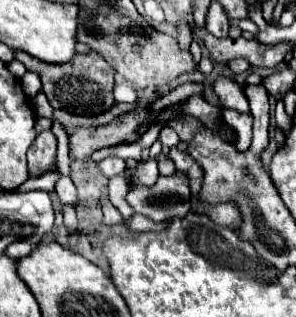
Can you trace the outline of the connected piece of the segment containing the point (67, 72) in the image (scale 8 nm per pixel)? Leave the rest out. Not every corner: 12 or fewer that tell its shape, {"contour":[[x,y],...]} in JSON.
{"contour":[[16,52],[42,78],[52,108],[100,114],[114,68],[96,52],[42,64]]}

